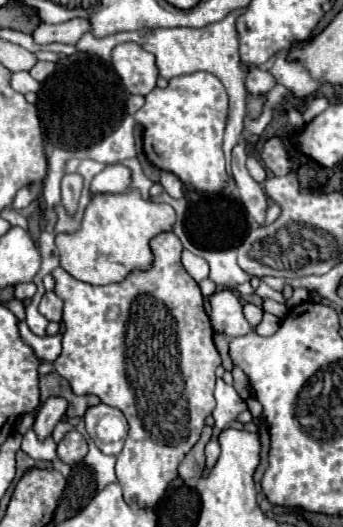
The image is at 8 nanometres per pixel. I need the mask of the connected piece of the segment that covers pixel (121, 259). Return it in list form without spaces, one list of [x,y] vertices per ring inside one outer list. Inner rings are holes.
[[[137,191],[117,193],[117,195],[97,195],[85,209],[85,217],[81,229],[73,235],[57,235],[55,243],[61,253],[61,267],[79,281],[89,285],[109,285],[125,281],[133,271],[147,271],[153,265],[153,251],[149,241],[159,233],[173,231],[175,211],[167,203],[151,203],[139,197]]]

